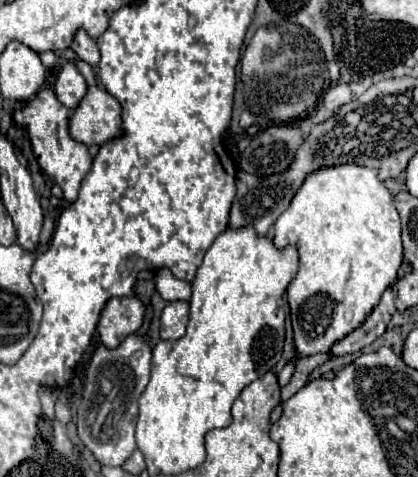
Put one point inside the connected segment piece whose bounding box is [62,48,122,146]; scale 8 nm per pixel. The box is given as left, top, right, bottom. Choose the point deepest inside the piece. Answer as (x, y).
(97, 120)

